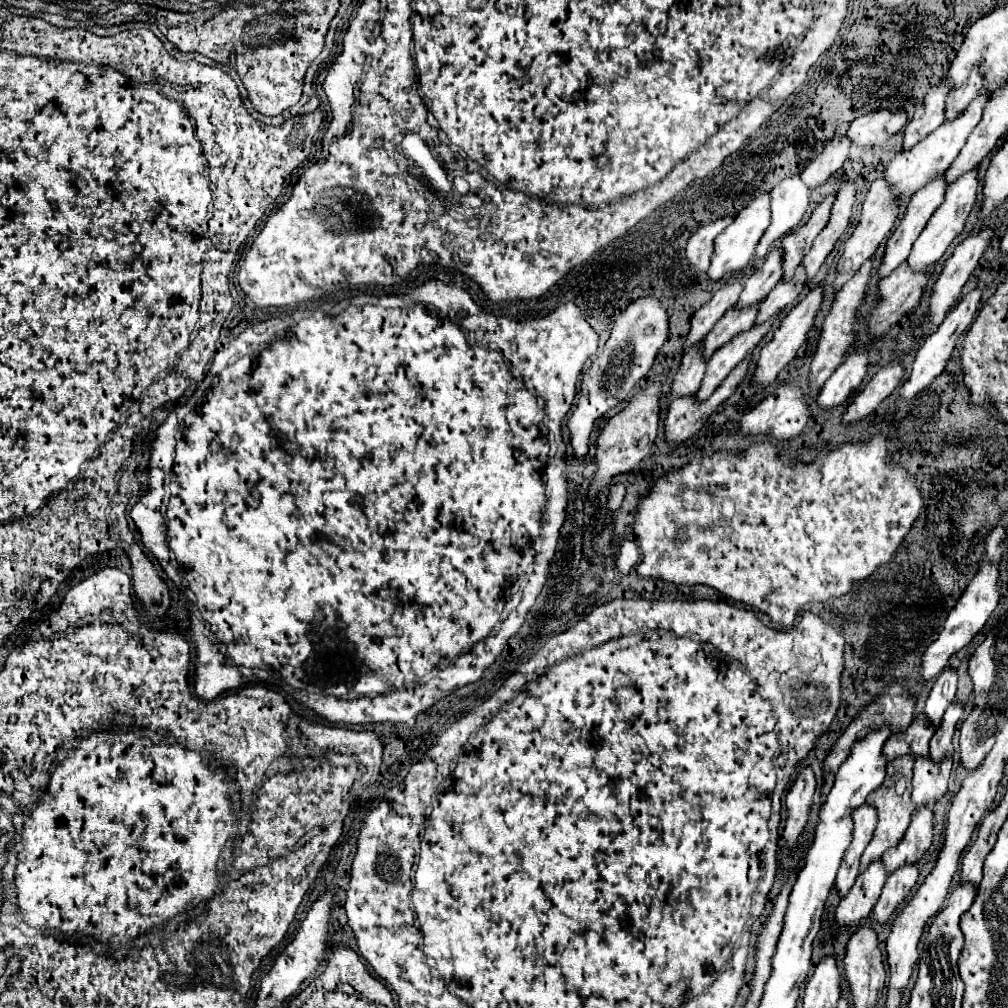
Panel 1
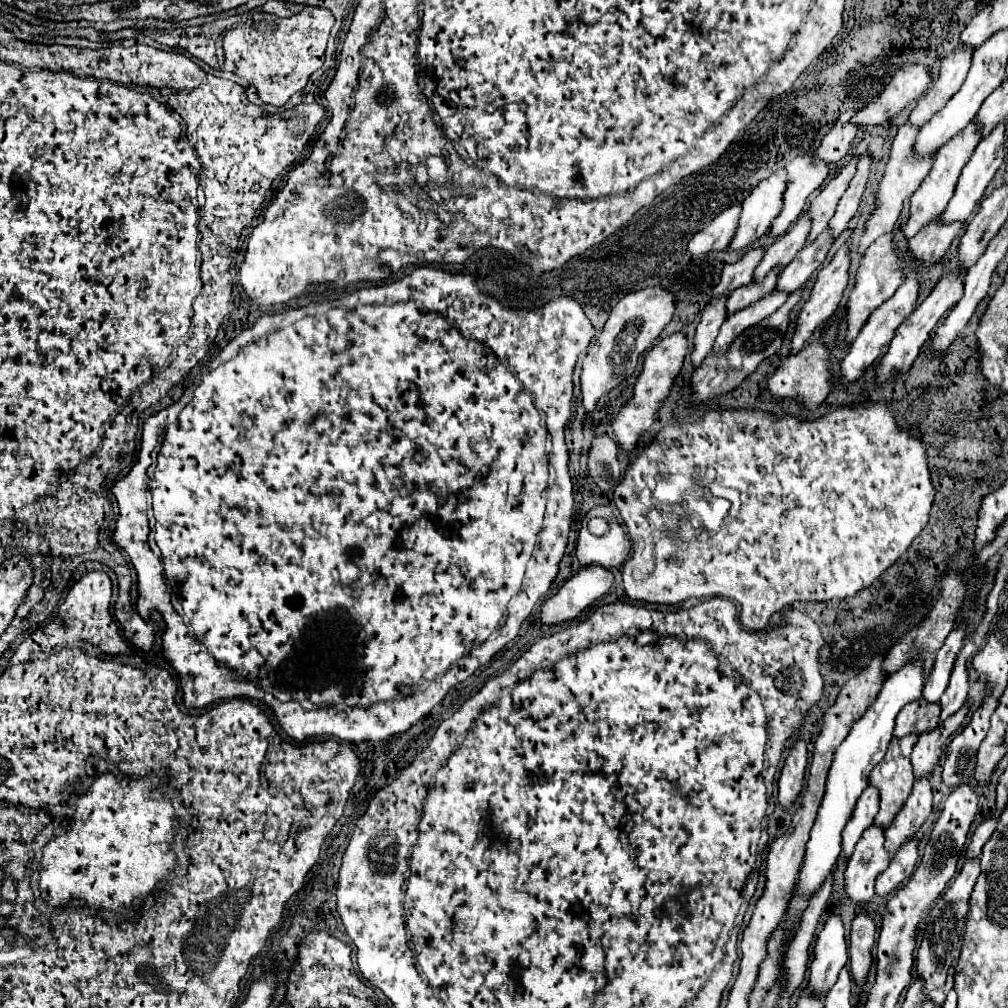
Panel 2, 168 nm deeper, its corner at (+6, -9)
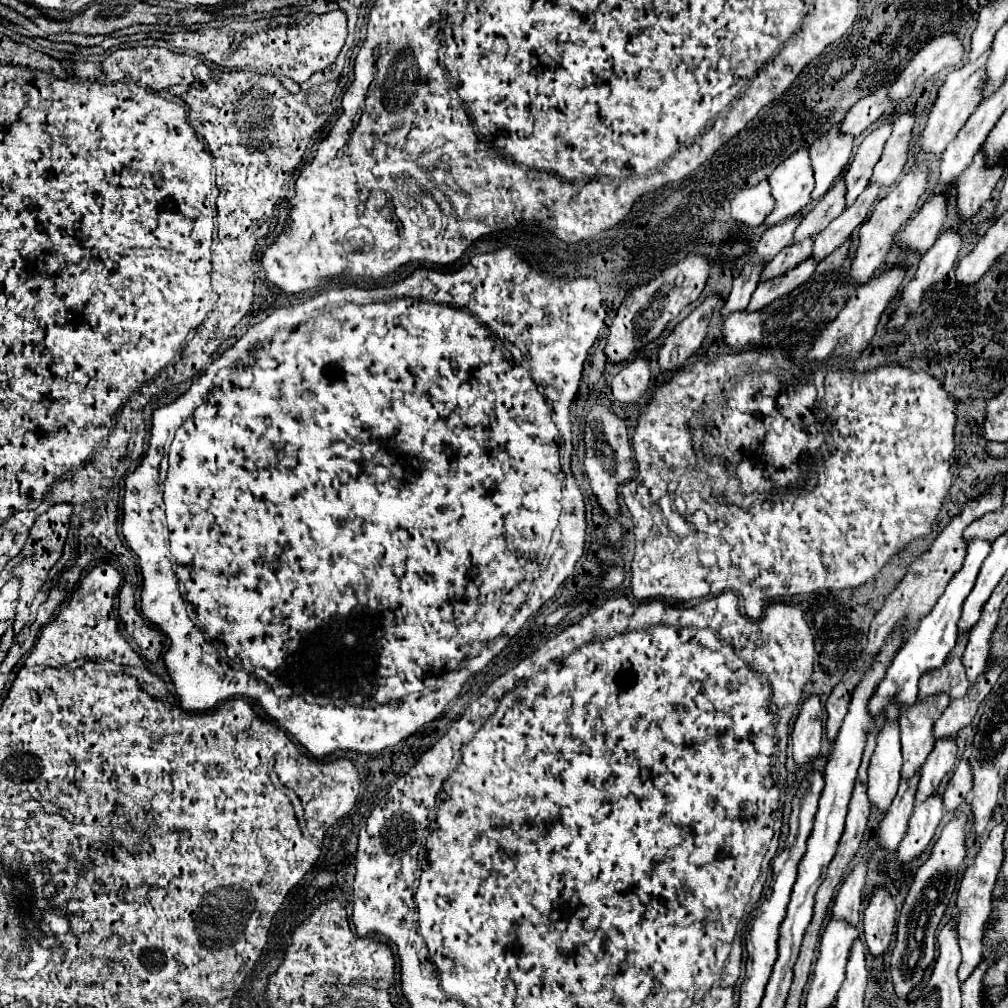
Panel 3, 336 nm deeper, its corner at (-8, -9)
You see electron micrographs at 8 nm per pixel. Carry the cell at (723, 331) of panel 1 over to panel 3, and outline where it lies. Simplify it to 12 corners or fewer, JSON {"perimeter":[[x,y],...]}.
{"perimeter":[[812,239],[788,245],[762,271],[760,281],[782,277],[812,255]]}

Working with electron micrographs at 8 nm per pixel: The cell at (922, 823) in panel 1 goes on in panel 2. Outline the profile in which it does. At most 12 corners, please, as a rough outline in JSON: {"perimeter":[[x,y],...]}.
{"perimeter":[[928,777],[914,781],[908,799],[886,827],[894,853],[916,835],[932,811]]}

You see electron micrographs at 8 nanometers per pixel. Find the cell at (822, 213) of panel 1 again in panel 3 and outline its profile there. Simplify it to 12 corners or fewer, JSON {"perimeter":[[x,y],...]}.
{"perimeter":[[892,123],[864,137],[846,183],[846,207],[866,189]]}

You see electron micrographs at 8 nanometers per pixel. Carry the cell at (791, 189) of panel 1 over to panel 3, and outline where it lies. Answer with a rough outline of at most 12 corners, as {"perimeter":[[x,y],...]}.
{"perimeter":[[834,125],[810,147],[820,199],[842,175],[854,139]]}

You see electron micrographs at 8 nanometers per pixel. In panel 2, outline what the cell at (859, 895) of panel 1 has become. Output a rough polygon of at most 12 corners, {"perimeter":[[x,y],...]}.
{"perimeter":[[870,825],[846,869],[854,903],[872,899],[874,881],[892,857],[884,829]]}

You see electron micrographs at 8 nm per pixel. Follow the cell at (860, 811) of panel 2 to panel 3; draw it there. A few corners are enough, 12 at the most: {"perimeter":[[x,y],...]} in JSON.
{"perimeter":[[900,731],[880,733],[868,767],[868,799],[886,813],[900,785]]}

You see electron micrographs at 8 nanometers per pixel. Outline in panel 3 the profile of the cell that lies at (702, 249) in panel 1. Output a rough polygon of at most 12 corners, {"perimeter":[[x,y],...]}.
{"perimeter":[[768,181],[732,199],[730,219],[758,227],[772,211]]}

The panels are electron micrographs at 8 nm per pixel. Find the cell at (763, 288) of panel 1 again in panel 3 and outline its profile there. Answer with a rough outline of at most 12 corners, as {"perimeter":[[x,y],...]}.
{"perimeter":[[844,181],[814,203],[794,241],[816,237],[844,211]]}

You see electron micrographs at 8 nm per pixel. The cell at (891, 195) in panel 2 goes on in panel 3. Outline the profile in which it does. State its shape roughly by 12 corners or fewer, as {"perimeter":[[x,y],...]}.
{"perimeter":[[990,49],[948,73],[920,135],[940,157],[980,103]]}

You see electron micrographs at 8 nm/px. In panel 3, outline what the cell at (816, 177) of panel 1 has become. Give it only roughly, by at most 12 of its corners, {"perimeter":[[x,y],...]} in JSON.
{"perimeter":[[886,87],[850,107],[840,131],[858,137],[888,109]]}

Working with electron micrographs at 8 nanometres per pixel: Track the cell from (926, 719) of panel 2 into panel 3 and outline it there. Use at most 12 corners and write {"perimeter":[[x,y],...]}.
{"perimeter":[[960,637],[944,669],[920,679],[920,699],[964,697],[970,687],[960,657],[968,637]]}

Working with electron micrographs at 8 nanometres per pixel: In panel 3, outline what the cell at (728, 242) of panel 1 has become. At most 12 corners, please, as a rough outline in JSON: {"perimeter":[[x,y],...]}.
{"perimeter":[[808,149],[774,169],[764,225],[798,215],[814,189]]}

